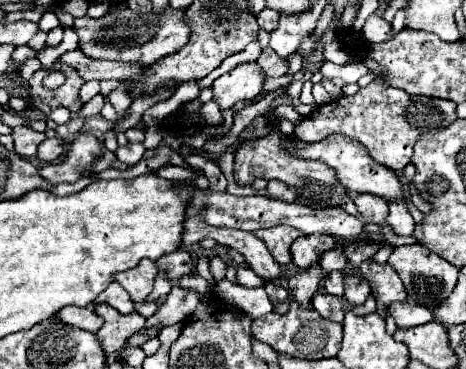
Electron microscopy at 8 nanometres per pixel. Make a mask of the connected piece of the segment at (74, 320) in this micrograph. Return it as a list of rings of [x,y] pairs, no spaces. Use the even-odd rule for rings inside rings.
[[[66,306],[62,308],[58,314],[58,320],[62,320],[62,324],[70,324],[72,328],[82,328],[86,332],[96,332],[102,326],[102,318],[94,312],[92,306]]]

